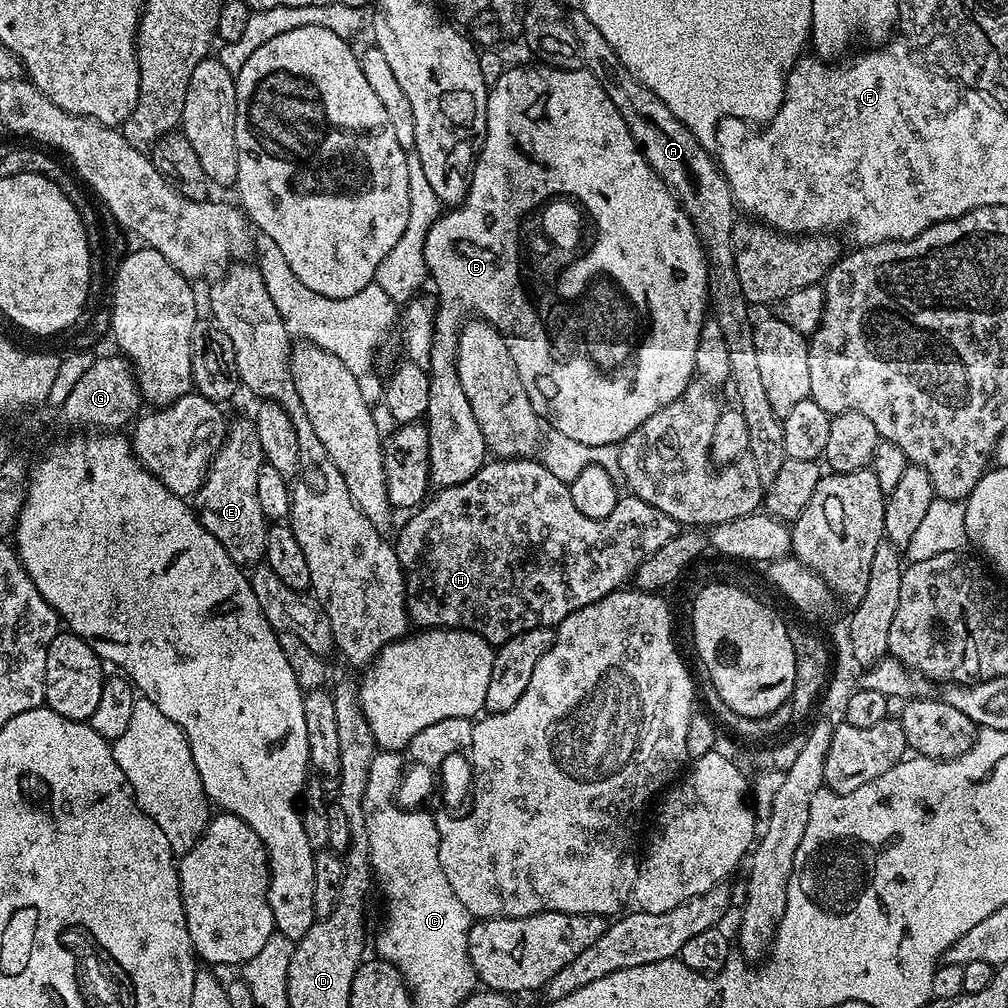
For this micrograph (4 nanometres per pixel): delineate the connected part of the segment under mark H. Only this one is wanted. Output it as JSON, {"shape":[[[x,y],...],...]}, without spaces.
{"shape":[[[517,458],[514,460],[489,459],[489,464],[477,467],[466,482],[458,482],[441,487],[440,493],[429,495],[419,508],[411,513],[412,516],[404,524],[400,537],[395,537],[394,547],[398,554],[398,562],[404,571],[404,597],[408,607],[411,623],[424,628],[464,628],[468,632],[486,638],[489,644],[499,646],[506,643],[514,634],[522,634],[526,630],[535,628],[552,628],[567,618],[574,610],[582,610],[582,606],[590,606],[612,592],[623,589],[629,583],[630,577],[636,572],[644,560],[654,555],[656,550],[662,549],[666,543],[674,539],[682,531],[681,525],[674,518],[662,514],[650,502],[642,502],[642,498],[631,494],[624,494],[617,499],[614,510],[606,514],[606,518],[586,518],[574,506],[570,498],[568,485],[564,484],[546,466],[536,458]]]}

